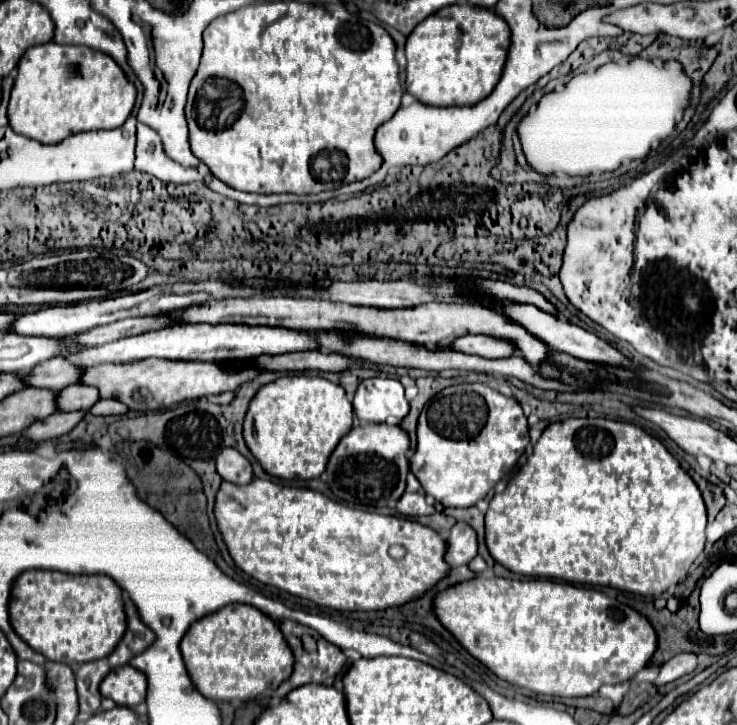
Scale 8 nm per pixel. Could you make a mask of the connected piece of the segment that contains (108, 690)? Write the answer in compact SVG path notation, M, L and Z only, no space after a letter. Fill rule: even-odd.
M121 665L121 667L113 669L113 673L109 673L105 677L105 681L101 681L99 693L103 697L113 699L117 705L135 707L135 705L145 701L147 679L135 667Z

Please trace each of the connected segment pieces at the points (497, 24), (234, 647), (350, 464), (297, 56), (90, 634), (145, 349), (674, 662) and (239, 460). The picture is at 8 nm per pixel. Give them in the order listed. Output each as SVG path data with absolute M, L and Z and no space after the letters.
M449 5L421 21L405 43L405 87L419 103L451 107L483 101L495 89L509 51L511 31L493 11L475 5Z
M231 603L215 613L209 613L207 617L197 619L183 635L179 649L183 653L183 661L187 665L193 685L203 697L213 701L257 697L263 693L263 687L275 689L293 673L293 653L287 647L279 627L265 613L245 603Z
M354 414L353 425L351 431L339 441L339 445L335 447L335 451L331 453L329 461L327 461L327 485L333 491L335 497L339 497L341 501L355 505L359 509L363 507L395 507L397 499L403 495L405 491L405 477L409 473L409 435L397 427L397 425L387 425L383 423L367 423L361 421Z
M273 1L241 7L229 15L223 15L209 23L203 33L203 55L201 65L191 81L185 117L189 123L189 145L193 155L203 161L213 175L237 191L249 193L321 193L331 191L347 183L361 181L373 175L381 167L381 157L373 147L375 129L389 121L401 105L401 85L399 85L399 67L395 61L395 43L389 33L371 21L361 19L359 15L349 13L343 5L305 5L299 1Z
M47 569L25 571L13 581L9 623L31 649L51 661L67 665L109 655L123 637L127 625L121 589L111 577L71 575Z
M175 325L169 329L141 333L137 337L123 337L121 341L107 343L95 349L83 349L75 353L69 361L75 365L99 365L99 363L125 363L137 361L145 357L161 357L161 359L179 359L179 361L213 361L213 359L249 359L257 355L277 355L277 353L293 353L293 351L317 351L319 345L307 331L293 331L283 327L251 327L251 325Z
M681 653L681 655L669 659L667 663L661 665L659 675L653 681L653 685L659 687L659 685L665 685L665 683L671 683L671 681L679 679L685 673L691 673L695 669L695 661L697 661L697 657L693 653Z
M221 449L217 455L217 473L221 473L225 481L237 485L245 485L253 479L251 463L237 449Z

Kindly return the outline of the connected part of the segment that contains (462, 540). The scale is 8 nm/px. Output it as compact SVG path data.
M455 523L447 537L449 549L445 549L445 561L451 567L467 565L477 555L477 535L467 523Z

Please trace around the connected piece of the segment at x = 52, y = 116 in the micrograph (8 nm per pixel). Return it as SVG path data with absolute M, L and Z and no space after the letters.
M45 43L27 49L17 65L17 79L11 91L7 117L15 133L39 143L61 143L65 137L93 129L115 129L125 123L135 105L135 87L127 81L121 67L105 53L79 45Z

